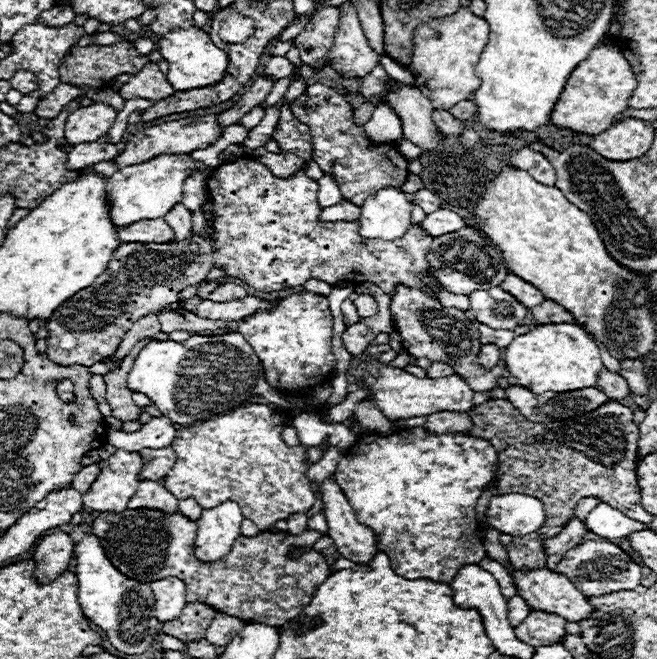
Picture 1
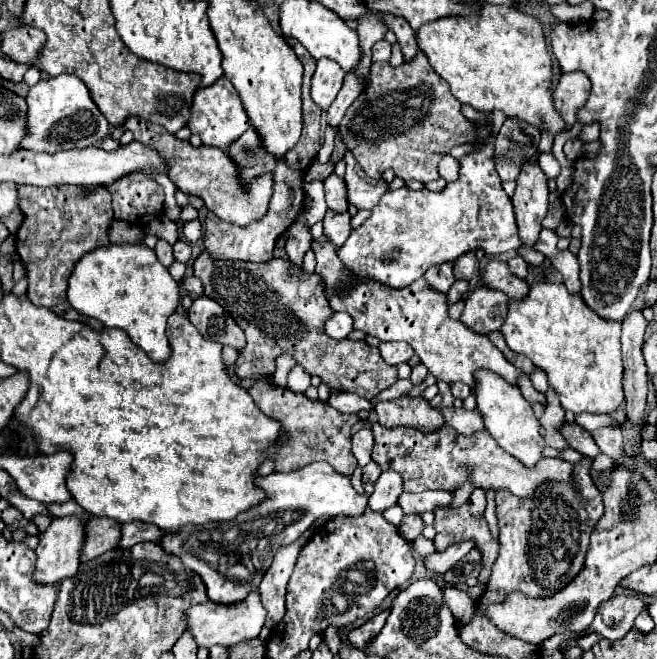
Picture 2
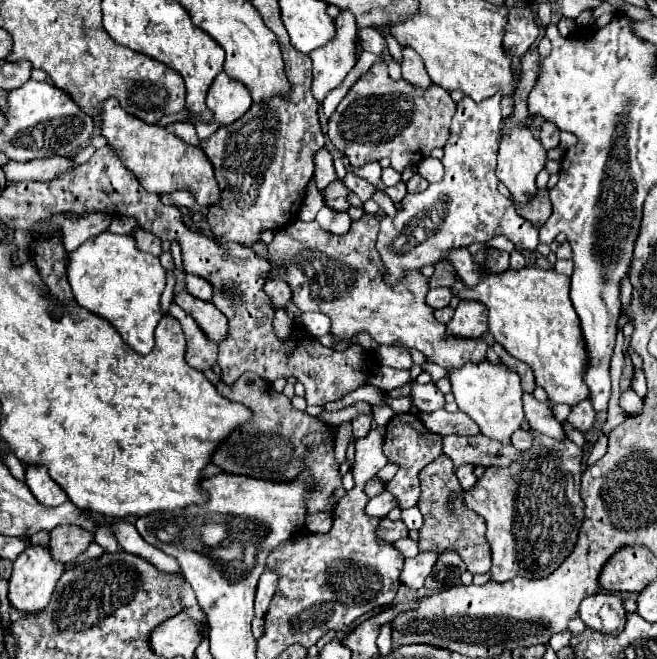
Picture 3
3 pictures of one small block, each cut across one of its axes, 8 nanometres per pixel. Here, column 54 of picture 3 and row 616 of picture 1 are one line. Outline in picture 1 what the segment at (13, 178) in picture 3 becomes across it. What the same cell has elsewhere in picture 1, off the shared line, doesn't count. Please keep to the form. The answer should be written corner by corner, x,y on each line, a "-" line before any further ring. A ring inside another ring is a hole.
164,578
156,580
150,584
152,594
156,598
156,618
166,622
166,620
176,620
184,606
186,606
186,586
178,578

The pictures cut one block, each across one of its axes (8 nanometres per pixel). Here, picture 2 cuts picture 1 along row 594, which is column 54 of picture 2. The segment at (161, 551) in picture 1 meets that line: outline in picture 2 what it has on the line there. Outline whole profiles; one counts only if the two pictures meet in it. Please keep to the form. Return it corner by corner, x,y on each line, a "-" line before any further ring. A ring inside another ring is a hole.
18,186
20,210
24,222
16,232
16,250
22,264
26,266
28,276
28,298
36,306
46,306
54,314
70,320
80,320
92,328
102,328
94,318
86,318
80,312
74,312
66,300
68,278
74,270
74,264
90,250
110,244
108,228
114,220
110,206
110,192
104,186
94,188
90,194
82,186

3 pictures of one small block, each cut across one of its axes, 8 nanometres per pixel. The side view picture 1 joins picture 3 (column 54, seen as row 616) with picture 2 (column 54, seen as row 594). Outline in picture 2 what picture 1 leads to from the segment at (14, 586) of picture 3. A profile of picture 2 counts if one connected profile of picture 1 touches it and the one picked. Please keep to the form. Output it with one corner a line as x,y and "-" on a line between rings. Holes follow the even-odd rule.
56,518
48,526
44,534
40,534
40,542
36,546
36,568
34,582
38,584
56,584
64,578
70,578
78,572
80,566
80,550
84,544
84,522
86,518

